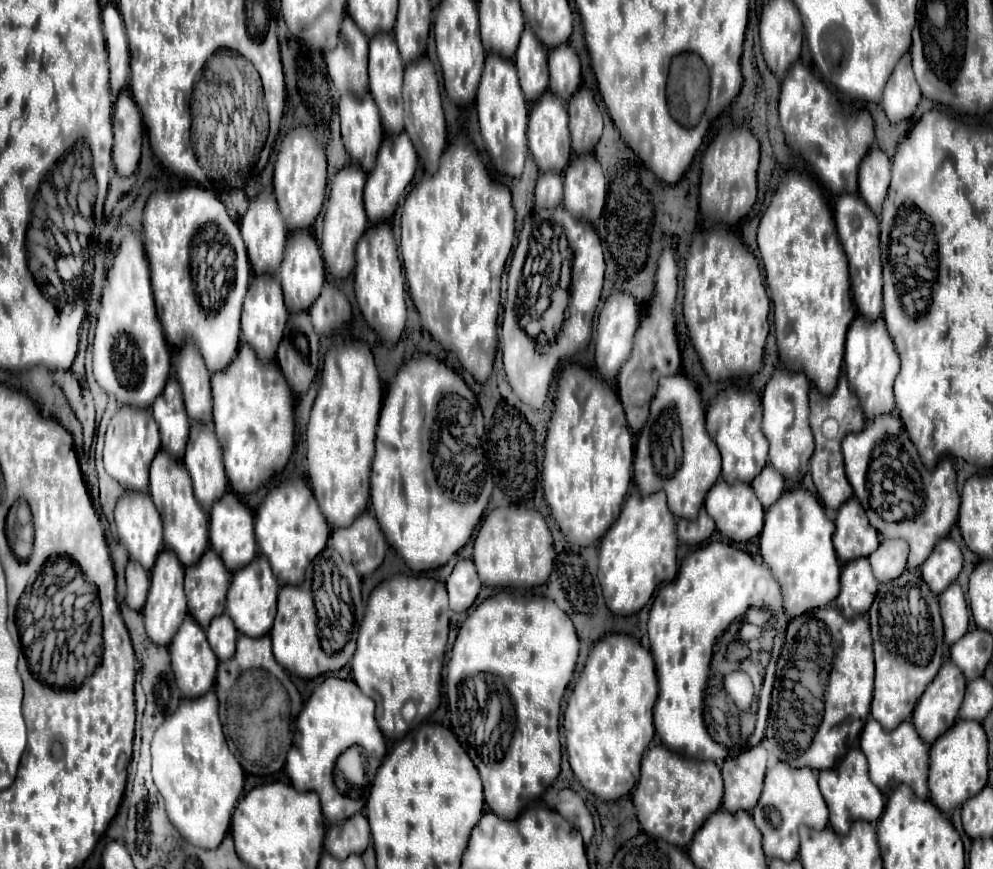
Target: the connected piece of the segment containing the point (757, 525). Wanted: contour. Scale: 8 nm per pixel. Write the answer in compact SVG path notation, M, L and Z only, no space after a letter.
M718 481L704 503L716 529L732 541L748 541L762 531L764 509L750 485L726 485Z

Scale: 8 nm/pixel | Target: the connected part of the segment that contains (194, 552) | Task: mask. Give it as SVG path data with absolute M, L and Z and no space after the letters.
M158 453L150 467L150 495L164 523L164 547L174 551L184 567L200 561L208 547L208 515L194 499L190 475L180 459L172 459L168 453Z

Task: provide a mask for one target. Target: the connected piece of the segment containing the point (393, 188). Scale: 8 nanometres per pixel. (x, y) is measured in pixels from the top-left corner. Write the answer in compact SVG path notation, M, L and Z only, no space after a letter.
M406 135L384 137L382 149L378 151L376 167L368 173L368 181L366 181L366 189L364 189L364 207L366 207L366 215L372 225L390 221L394 217L394 211L398 207L402 193L406 191L406 187L414 179L416 165L418 165L418 157L414 153L414 145L412 145L410 137L406 137Z

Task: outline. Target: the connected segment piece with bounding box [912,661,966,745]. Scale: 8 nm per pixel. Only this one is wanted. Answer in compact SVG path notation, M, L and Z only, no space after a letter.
M946 661L938 671L938 677L934 677L934 681L930 683L930 689L926 689L926 693L922 695L922 701L918 701L912 713L912 723L918 735L922 737L922 741L932 745L942 733L946 733L956 723L956 715L962 705L964 691L966 691L966 679L962 677L962 671L952 661Z

